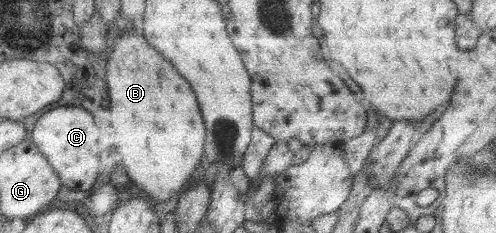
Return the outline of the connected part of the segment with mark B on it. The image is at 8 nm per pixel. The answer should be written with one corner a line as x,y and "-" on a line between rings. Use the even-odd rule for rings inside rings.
119,31
118,38
113,40
111,49
107,53
107,64
105,64
105,82
109,90
109,112
113,114
113,122
117,128
125,128
133,140
119,140
119,154
121,154
121,166
125,168
125,174
129,180
147,194
151,208
155,209
157,204
173,196
175,192
183,190
187,186
191,174
199,162
204,158
203,138
205,128
197,110
197,102
189,84
173,70
173,66
163,60
142,36
135,31

